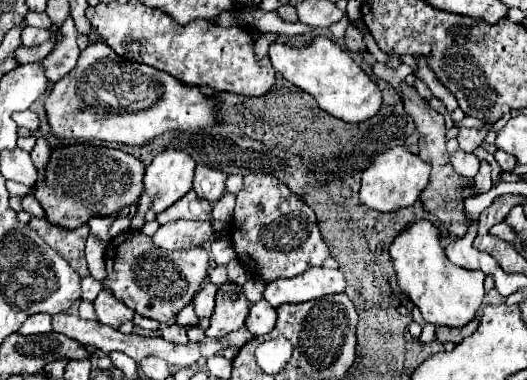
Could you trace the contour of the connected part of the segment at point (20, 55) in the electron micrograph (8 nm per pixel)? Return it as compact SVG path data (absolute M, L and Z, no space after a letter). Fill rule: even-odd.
M52 26L50 28L50 40L48 42L42 42L42 44L38 44L38 46L32 46L32 48L26 48L26 46L22 46L18 52L16 52L16 58L20 60L20 62L38 62L38 60L44 60L52 50L54 50L54 46L56 46L56 26Z

